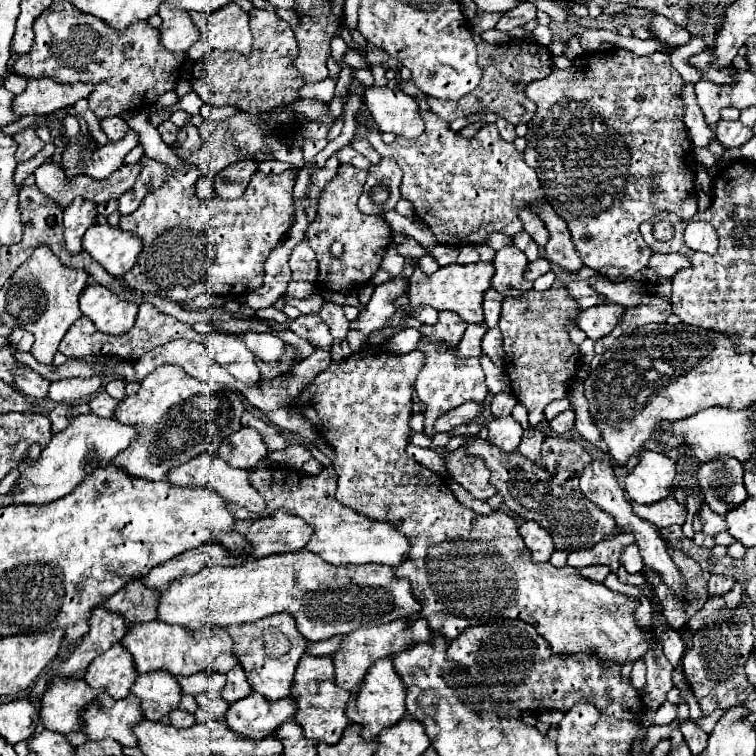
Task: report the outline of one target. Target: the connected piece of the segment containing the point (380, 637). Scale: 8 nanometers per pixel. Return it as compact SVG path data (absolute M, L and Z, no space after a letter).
M424 617L416 619L414 623L408 623L406 619L396 619L386 625L376 625L376 627L362 627L356 629L348 635L342 635L342 651L334 653L334 667L336 667L336 683L342 689L352 691L356 685L362 683L366 671L382 657L396 655L406 651L406 647L412 647L414 643L428 643L432 639L432 631L428 627L428 621Z

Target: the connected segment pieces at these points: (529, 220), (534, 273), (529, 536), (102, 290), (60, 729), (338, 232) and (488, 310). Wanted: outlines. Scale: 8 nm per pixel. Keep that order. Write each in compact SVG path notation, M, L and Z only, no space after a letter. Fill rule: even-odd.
M522 209L522 211L518 211L518 217L520 217L520 221L524 223L524 231L526 231L540 247L544 247L544 245L548 243L548 237L550 237L550 235L548 235L544 223L538 219L538 215L532 213L530 209L528 209L528 211Z
M538 257L536 261L532 261L532 263L526 265L524 277L526 277L528 281L536 281L540 275L544 275L544 273L548 273L548 271L550 271L550 261L548 261L546 257Z
M524 521L518 531L520 531L526 547L530 549L534 563L550 559L550 555L554 551L554 543L552 543L550 533L544 527L540 527L536 521Z
M88 285L80 295L80 311L108 335L122 335L132 329L138 305L118 299L102 285Z
M54 679L40 703L44 727L62 735L80 731L82 711L96 699L100 689L92 689L84 679Z
M340 165L334 181L326 185L326 191L322 191L322 197L318 201L318 213L310 223L310 231L306 235L308 245L316 251L318 259L318 269L320 269L316 281L318 291L328 289L334 293L344 293L368 285L370 279L380 269L380 259L386 247L392 243L390 225L384 219L360 213L356 207L364 183L366 183L366 173L350 165ZM334 241L340 241L344 245L344 255L340 259L332 259L330 255L330 245Z
M488 289L482 301L482 309L484 309L484 323L488 329L496 327L498 323L498 315L500 315L500 305L502 305L502 295L498 295L498 291Z

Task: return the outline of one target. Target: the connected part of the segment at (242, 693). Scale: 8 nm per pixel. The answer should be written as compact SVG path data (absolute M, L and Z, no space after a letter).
M236 665L234 669L230 669L226 673L226 685L222 689L222 697L228 701L228 703L234 703L236 699L242 699L242 697L248 697L252 693L252 687L246 679L246 673L240 665Z

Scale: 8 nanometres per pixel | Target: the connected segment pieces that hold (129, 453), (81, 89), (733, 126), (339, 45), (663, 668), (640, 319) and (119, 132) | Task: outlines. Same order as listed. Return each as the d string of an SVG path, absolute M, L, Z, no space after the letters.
M160 365L144 377L138 393L126 397L114 413L114 417L120 421L144 427L140 429L138 439L134 439L134 443L130 443L130 447L116 455L116 459L110 463L122 465L134 477L162 481L174 463L184 463L200 453L214 453L224 435L238 431L242 411L244 405L236 391L224 387L218 393L206 395L202 393L198 379L190 377L180 365Z
M30 79L22 95L12 101L14 115L48 115L58 109L74 105L78 99L86 99L94 85L88 83L54 83L52 79Z
M720 119L716 123L716 137L718 141L726 147L726 149L732 149L732 147L740 147L742 143L746 143L750 137L752 137L752 129L742 125L740 121L724 121Z
M336 35L336 37L332 37L332 41L330 41L330 49L332 49L334 59L336 59L338 63L342 63L342 55L346 53L346 41Z
M658 643L658 647L654 647L654 655L648 655L644 659L644 663L648 669L648 673L646 673L648 683L646 683L646 693L642 699L650 709L656 709L658 705L662 705L666 701L666 693L674 687L672 685L674 667L660 651L660 643Z
M644 293L642 295L642 303L636 307L626 307L620 323L614 327L614 331L606 337L602 337L600 341L596 341L596 353L604 353L606 345L612 343L618 335L636 329L640 325L648 325L648 323L666 323L668 315L672 313L672 303L662 299L660 295L652 295L652 293Z
M106 117L106 119L100 119L100 125L102 125L102 131L106 133L106 137L110 141L118 141L122 139L122 135L128 131L128 125L122 117Z

